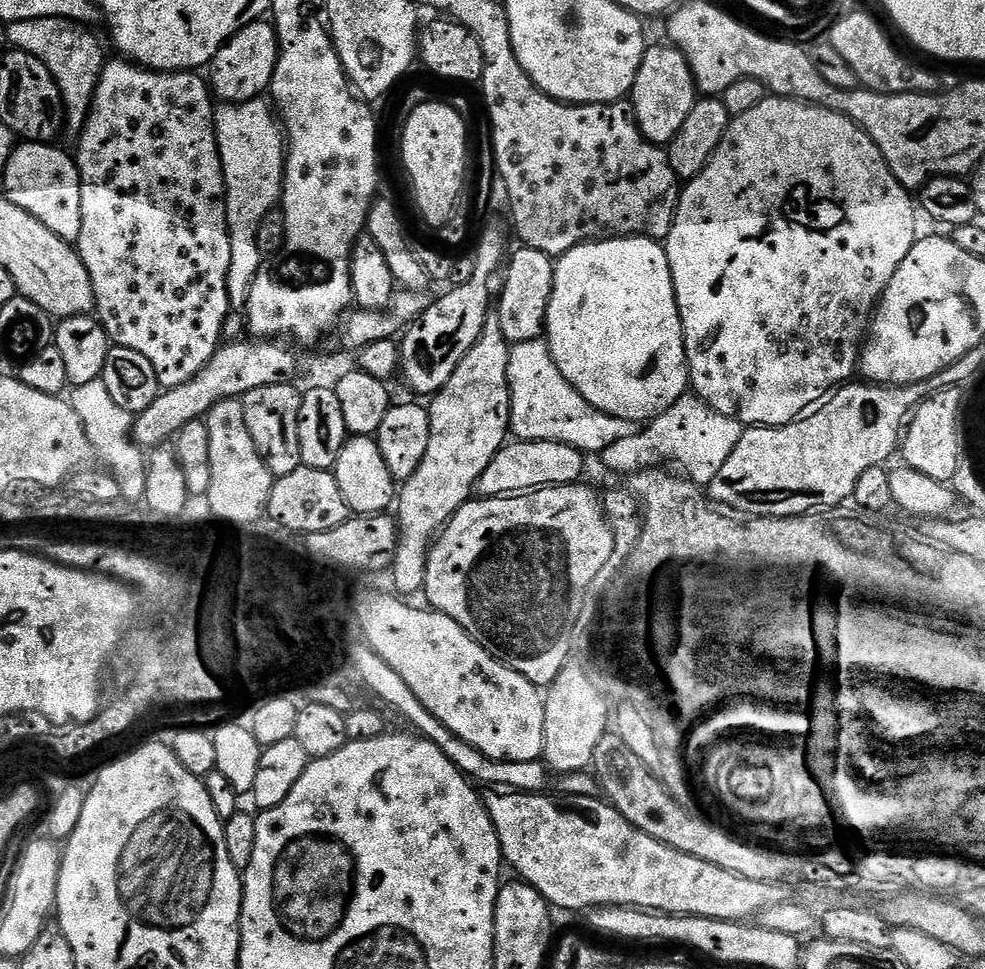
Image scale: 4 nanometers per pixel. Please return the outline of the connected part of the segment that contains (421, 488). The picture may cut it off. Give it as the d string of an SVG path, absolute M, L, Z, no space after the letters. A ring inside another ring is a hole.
M490 314L482 326L482 332L478 334L478 342L474 342L474 346L470 346L470 350L464 355L462 362L458 362L454 374L450 374L450 382L446 382L446 386L442 386L442 390L431 397L430 403L427 405L428 417L430 418L430 443L426 446L426 454L422 458L422 466L418 466L418 470L414 470L414 474L410 474L410 478L399 485L398 499L394 504L395 511L400 511L400 516L398 515L398 543L392 558L390 575L392 575L393 582L396 583L397 589L395 588L395 591L399 593L401 597L412 598L408 596L414 595L415 592L417 592L417 594L423 593L424 583L426 582L426 566L430 559L428 547L430 547L431 544L433 547L434 541L439 537L440 533L444 531L449 520L452 519L452 515L454 515L463 504L473 499L474 493L476 492L476 484L482 478L482 470L486 470L486 466L490 466L494 454L498 449L504 447L506 443L506 437L510 432L510 401L508 398L509 347L510 345L506 338L506 334L502 334L499 315Z

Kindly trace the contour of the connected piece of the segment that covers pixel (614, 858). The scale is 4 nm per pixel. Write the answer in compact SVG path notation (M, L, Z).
M488 790L482 799L498 834L503 859L512 863L519 879L543 894L549 905L584 914L593 908L635 908L667 912L669 916L701 916L715 920L747 921L764 908L789 899L785 885L753 882L742 874L722 870L702 858L674 850L650 834L642 834L611 804L596 796L573 796L555 800L549 794Z

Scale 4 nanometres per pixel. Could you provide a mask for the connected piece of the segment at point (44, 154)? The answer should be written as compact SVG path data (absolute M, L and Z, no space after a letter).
M20 142L12 149L10 158L2 170L3 195L14 206L26 210L46 230L58 234L58 238L74 242L82 234L82 186L75 159L68 156L52 142Z

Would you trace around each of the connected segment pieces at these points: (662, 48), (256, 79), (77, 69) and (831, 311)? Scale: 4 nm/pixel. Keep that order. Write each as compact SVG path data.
M671 43L656 44L645 47L642 66L638 66L638 78L634 78L634 86L630 93L632 113L636 116L636 124L651 144L667 146L682 130L682 122L690 110L694 110L698 99L696 79L692 76L690 66L680 49Z
M264 18L247 24L220 47L211 62L210 91L213 97L226 104L241 104L261 99L272 87L279 57L280 47L275 24Z
M30 18L7 25L8 40L13 49L34 54L50 70L64 103L64 118L67 131L78 134L84 128L88 107L96 93L96 81L104 69L106 55L96 41L95 31L74 20L58 18Z
M766 98L758 102L754 110L746 110L746 114L731 117L718 150L714 150L710 162L706 162L702 174L683 185L666 241L684 331L691 391L714 410L734 417L741 425L777 428L791 424L801 414L819 405L833 390L849 383L857 371L862 341L880 296L886 290L890 278L894 278L894 270L902 266L902 258L910 254L918 239L918 208L913 197L911 200L908 196L911 196L909 189L902 187L894 178L875 142L840 112L832 112L819 104L802 100Z

